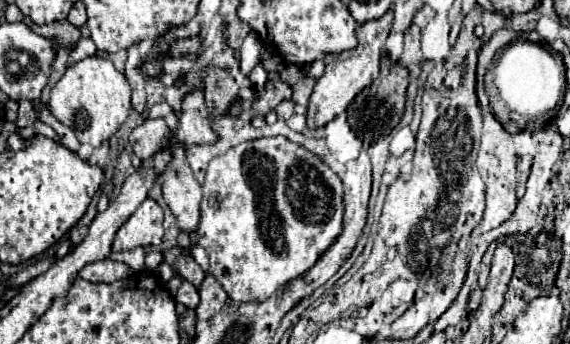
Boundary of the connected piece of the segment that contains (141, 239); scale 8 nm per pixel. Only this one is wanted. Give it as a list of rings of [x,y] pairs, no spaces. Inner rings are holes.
[[[146,199],[132,215],[130,219],[118,229],[112,251],[130,251],[136,247],[158,247],[164,237],[162,227],[162,209],[156,201]]]

